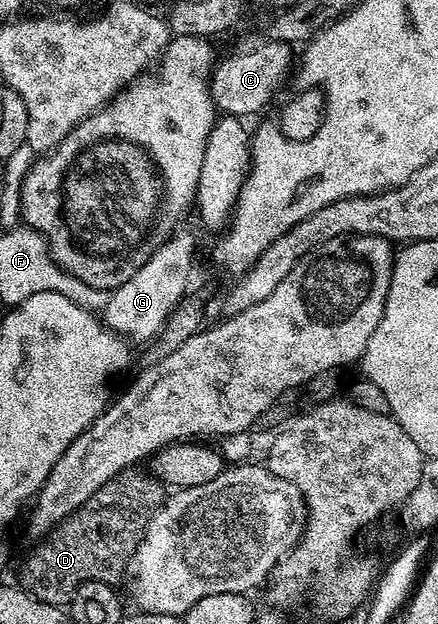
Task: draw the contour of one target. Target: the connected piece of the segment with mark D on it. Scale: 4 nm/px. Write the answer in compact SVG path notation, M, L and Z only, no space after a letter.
M129 468L121 472L118 476L111 478L82 508L78 508L66 520L62 520L59 526L47 535L39 543L40 546L24 562L20 574L24 577L22 586L33 597L46 604L60 607L67 607L72 601L74 592L87 582L111 582L119 583L119 578L129 573L132 559L136 556L136 547L143 535L144 529L148 527L148 519L164 503L166 497L166 487L159 482L156 477L144 468Z

